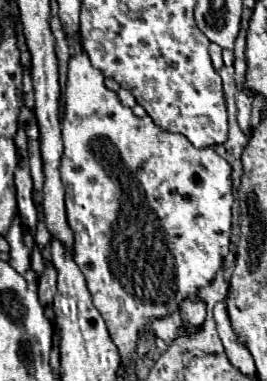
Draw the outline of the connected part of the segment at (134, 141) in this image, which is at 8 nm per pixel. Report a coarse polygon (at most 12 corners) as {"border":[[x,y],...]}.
{"border":[[70,57],[74,261],[122,361],[230,249],[230,165]]}

